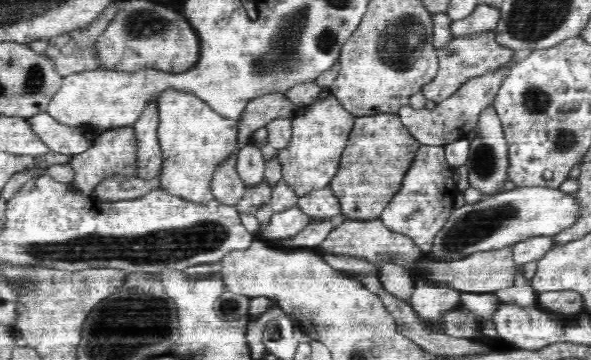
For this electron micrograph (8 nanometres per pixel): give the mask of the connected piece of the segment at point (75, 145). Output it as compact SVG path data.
M48 112L29 118L37 135L51 147L53 154L72 157L87 150L98 135L98 128L73 126L55 120Z

